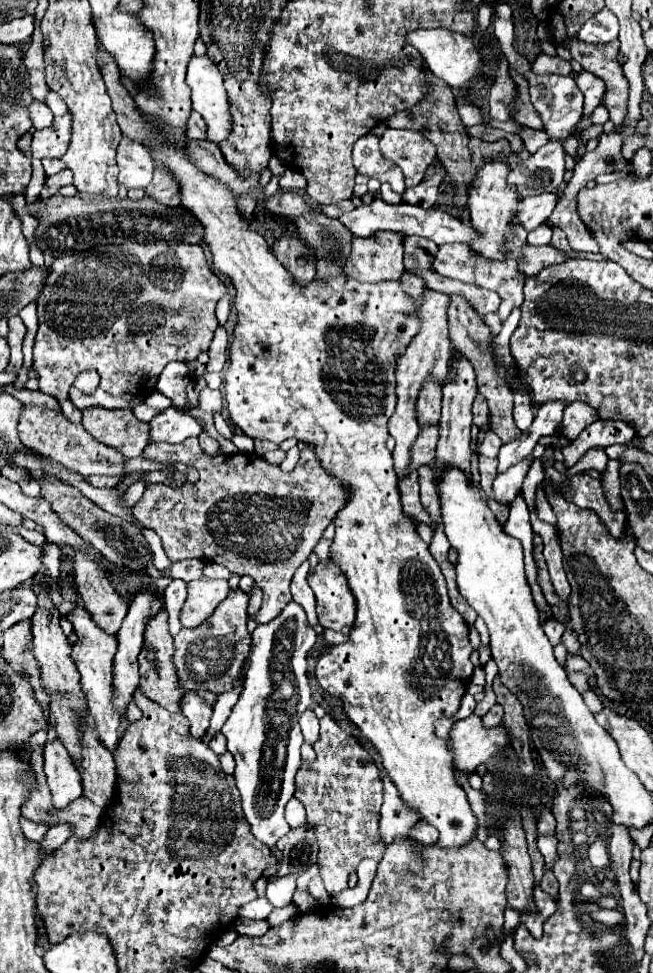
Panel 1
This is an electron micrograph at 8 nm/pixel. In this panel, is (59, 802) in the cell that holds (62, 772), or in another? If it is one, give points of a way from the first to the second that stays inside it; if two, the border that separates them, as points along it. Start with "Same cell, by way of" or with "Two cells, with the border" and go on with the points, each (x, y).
Same cell, by way of (59, 787)

